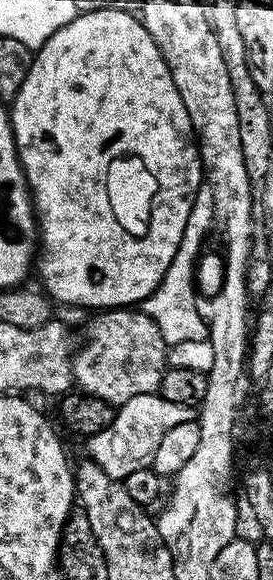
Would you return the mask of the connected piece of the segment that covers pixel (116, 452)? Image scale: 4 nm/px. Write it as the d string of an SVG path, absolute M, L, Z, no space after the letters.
M157 392L139 394L114 411L113 421L107 430L88 437L88 459L94 460L111 478L123 482L127 474L152 465L155 450L159 450L159 441L167 430L171 430L171 426L179 426L179 422L187 422L194 416L194 409L179 406L179 402L167 402Z

